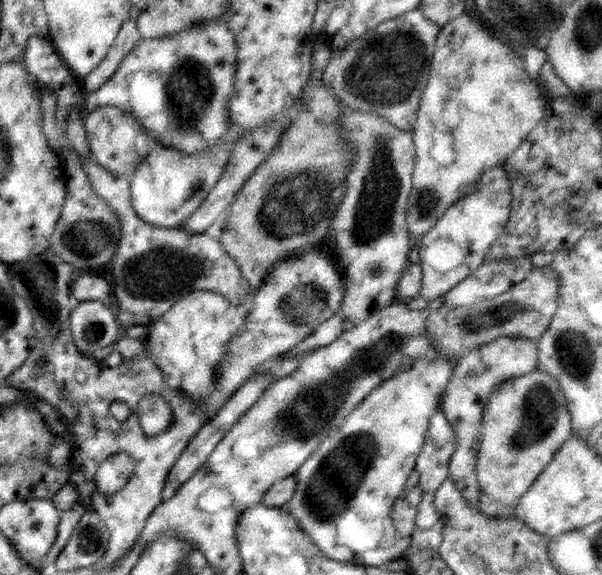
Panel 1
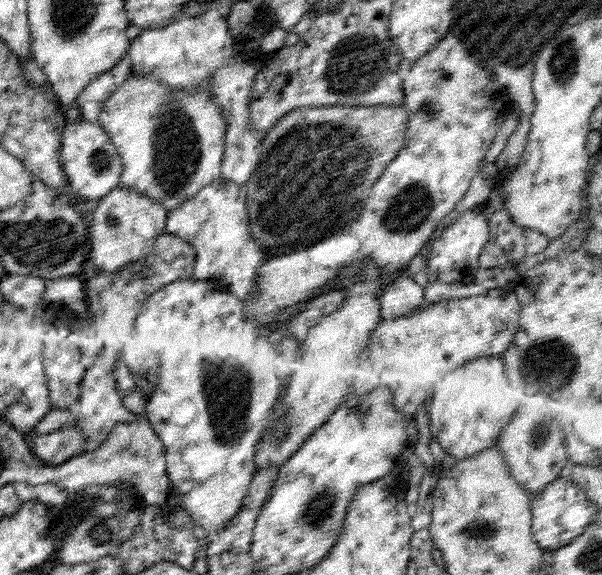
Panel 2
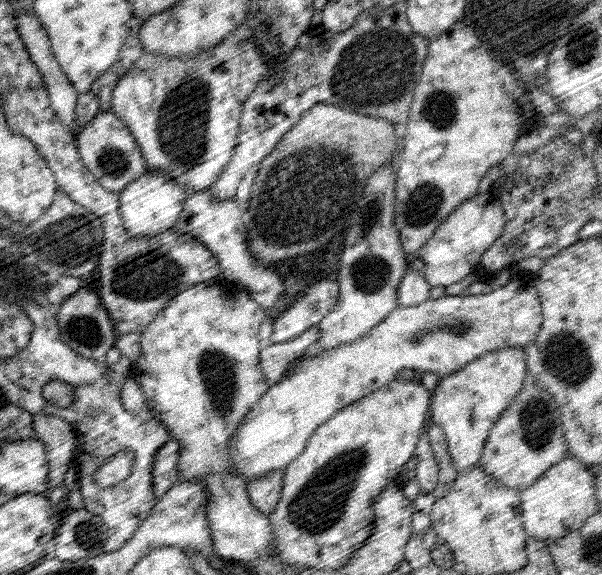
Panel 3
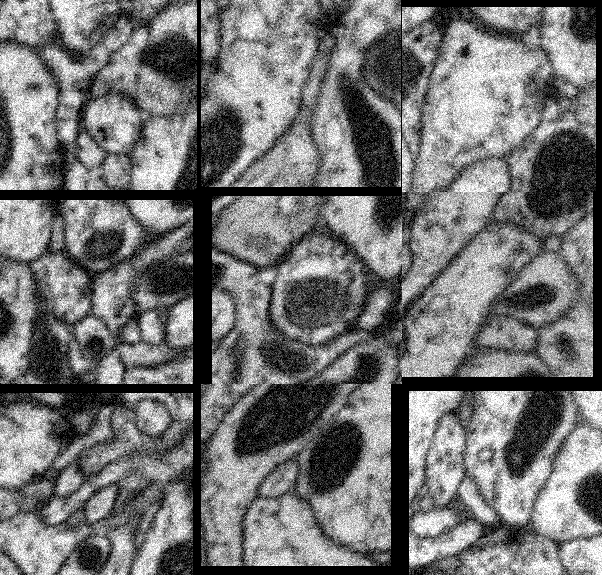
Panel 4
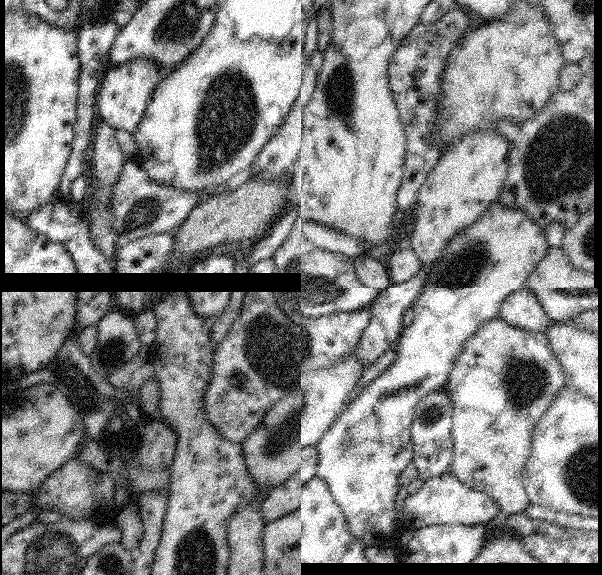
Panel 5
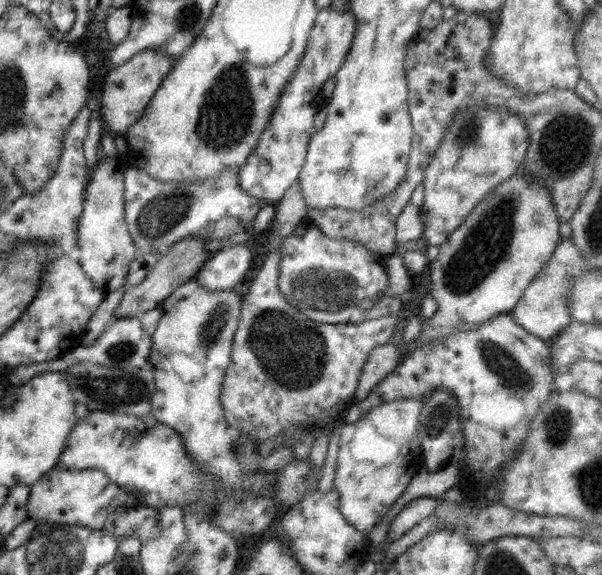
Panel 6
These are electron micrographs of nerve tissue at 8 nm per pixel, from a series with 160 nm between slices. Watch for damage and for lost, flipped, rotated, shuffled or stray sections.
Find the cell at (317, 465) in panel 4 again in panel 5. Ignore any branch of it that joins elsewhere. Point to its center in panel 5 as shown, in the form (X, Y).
(362, 456)

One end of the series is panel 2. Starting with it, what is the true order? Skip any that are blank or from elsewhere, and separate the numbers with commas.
2, 3, 1, 4, 5, 6

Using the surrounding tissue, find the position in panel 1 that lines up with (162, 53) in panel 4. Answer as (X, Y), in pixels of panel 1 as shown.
(167, 55)

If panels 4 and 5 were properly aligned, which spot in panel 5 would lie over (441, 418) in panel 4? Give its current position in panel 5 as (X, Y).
(430, 398)

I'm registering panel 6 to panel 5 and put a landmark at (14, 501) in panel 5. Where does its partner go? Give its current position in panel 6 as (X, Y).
(12, 497)

